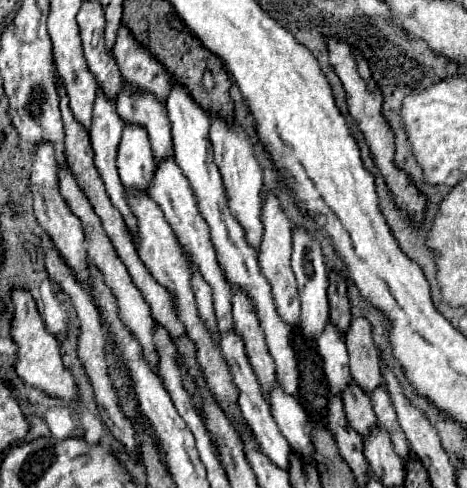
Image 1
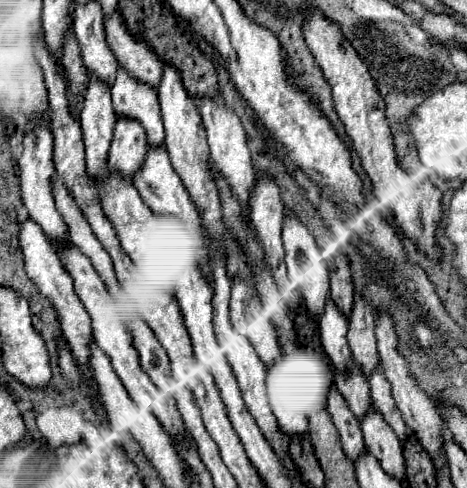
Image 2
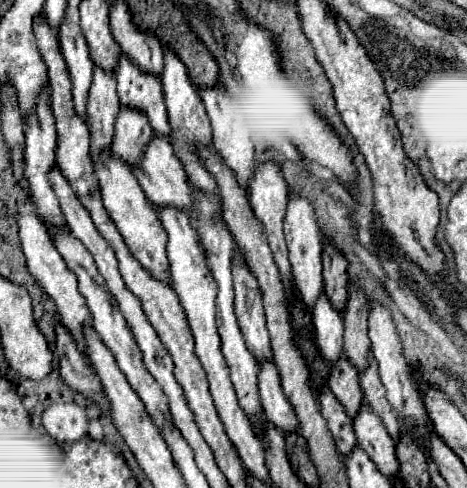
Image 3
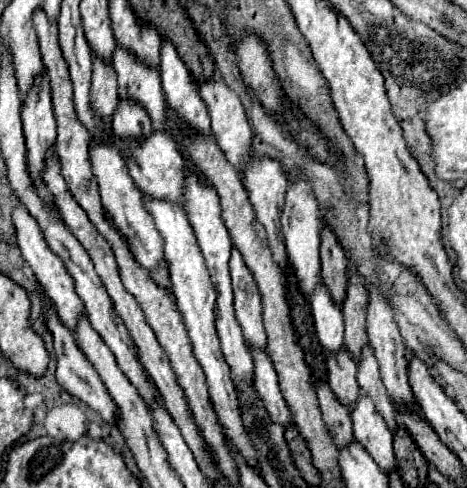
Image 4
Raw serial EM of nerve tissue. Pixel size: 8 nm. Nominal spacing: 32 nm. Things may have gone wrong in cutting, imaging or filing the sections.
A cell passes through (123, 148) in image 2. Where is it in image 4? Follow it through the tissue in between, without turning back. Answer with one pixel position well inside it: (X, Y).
(133, 122)

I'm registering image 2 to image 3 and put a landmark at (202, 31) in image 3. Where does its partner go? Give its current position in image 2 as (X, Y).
(197, 35)

